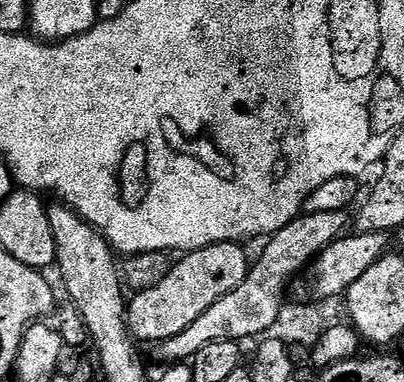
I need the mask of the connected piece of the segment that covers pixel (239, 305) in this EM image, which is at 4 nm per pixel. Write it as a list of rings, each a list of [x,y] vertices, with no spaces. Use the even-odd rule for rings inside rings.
[[[345,211],[311,215],[303,213],[288,225],[284,225],[284,229],[269,236],[265,240],[266,248],[263,249],[262,256],[253,260],[244,281],[240,281],[240,285],[236,285],[232,293],[220,297],[220,301],[216,301],[212,309],[200,313],[200,317],[196,317],[196,321],[192,321],[192,325],[188,325],[184,333],[176,333],[176,337],[161,344],[160,351],[167,359],[165,362],[173,365],[193,360],[194,355],[200,353],[200,349],[204,349],[204,345],[211,341],[247,341],[246,339],[252,338],[253,335],[262,337],[269,333],[280,315],[290,278],[297,271],[305,272],[318,258],[318,254],[347,230],[346,218],[348,215]]]

